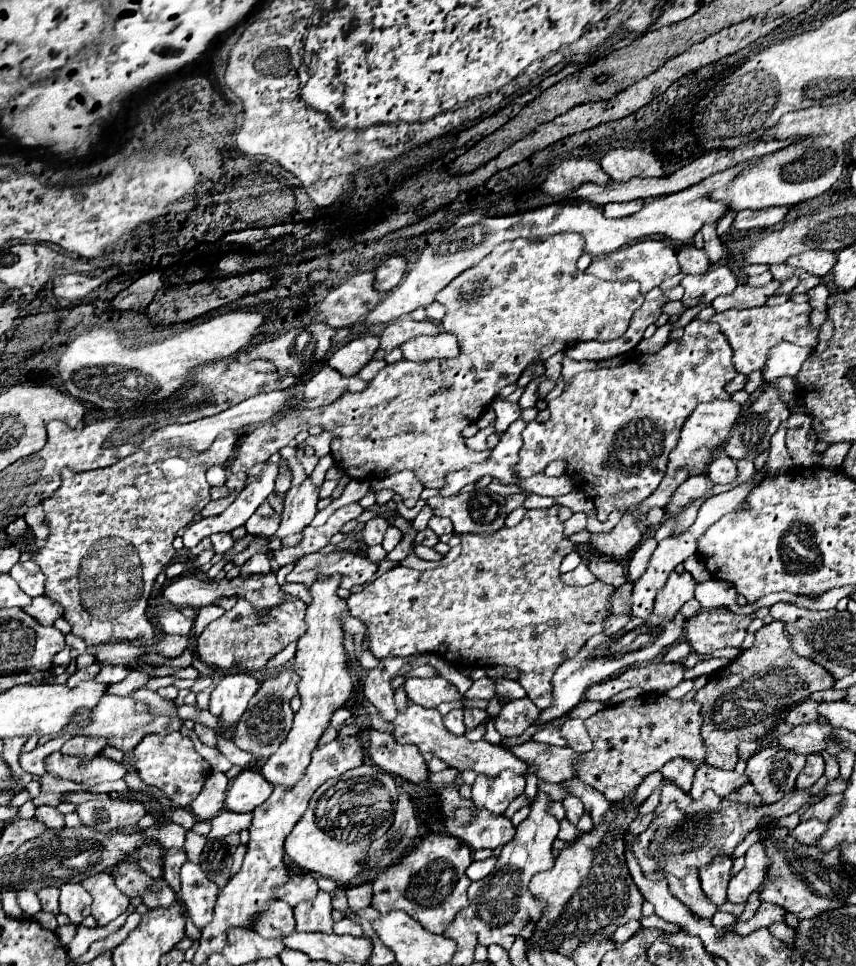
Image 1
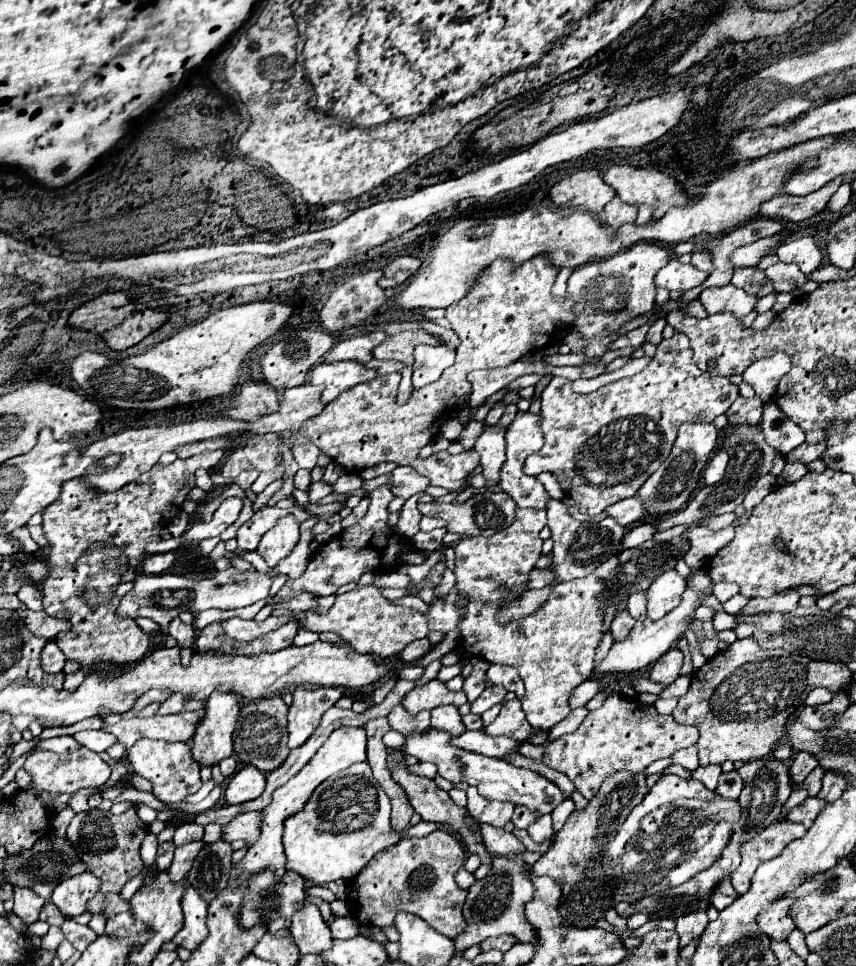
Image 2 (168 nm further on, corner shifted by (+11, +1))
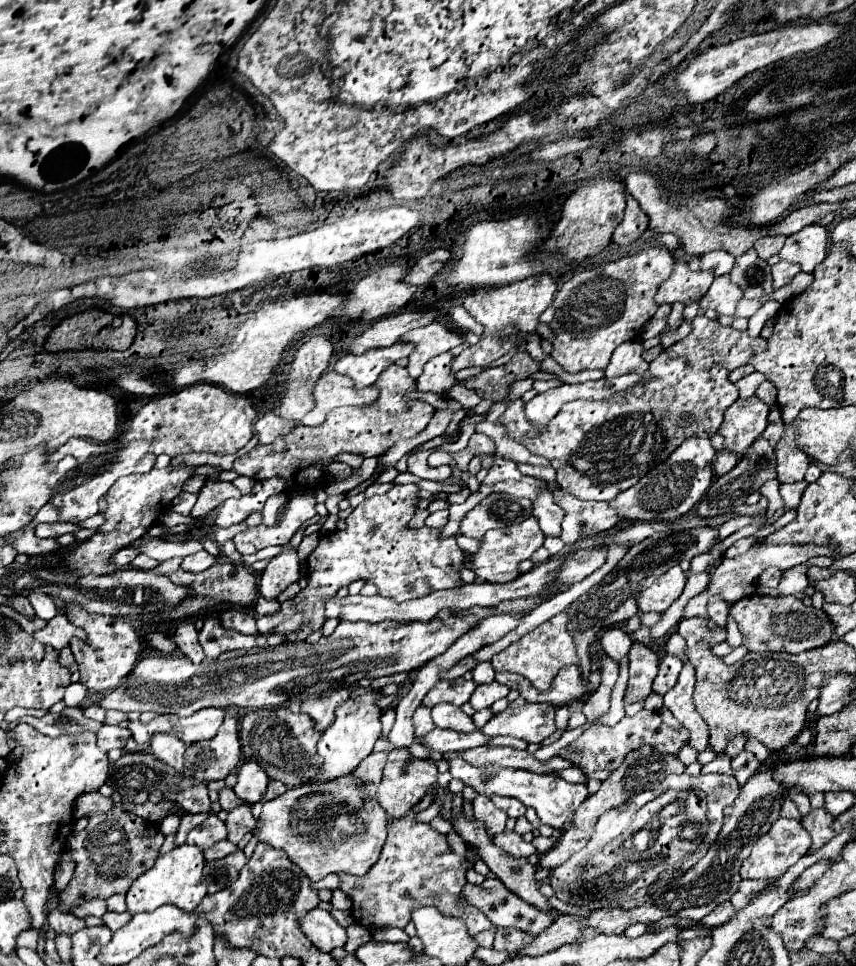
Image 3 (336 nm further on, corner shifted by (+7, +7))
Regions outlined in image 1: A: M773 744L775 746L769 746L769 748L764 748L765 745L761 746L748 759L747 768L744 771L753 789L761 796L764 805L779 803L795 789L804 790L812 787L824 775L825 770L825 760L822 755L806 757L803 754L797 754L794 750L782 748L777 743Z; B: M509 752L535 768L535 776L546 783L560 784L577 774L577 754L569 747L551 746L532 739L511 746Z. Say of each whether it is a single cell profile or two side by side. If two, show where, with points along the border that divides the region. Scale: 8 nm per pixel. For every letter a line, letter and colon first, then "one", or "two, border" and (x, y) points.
A: two, border (806, 757), (802, 769), (796, 775), (796, 788)
B: one

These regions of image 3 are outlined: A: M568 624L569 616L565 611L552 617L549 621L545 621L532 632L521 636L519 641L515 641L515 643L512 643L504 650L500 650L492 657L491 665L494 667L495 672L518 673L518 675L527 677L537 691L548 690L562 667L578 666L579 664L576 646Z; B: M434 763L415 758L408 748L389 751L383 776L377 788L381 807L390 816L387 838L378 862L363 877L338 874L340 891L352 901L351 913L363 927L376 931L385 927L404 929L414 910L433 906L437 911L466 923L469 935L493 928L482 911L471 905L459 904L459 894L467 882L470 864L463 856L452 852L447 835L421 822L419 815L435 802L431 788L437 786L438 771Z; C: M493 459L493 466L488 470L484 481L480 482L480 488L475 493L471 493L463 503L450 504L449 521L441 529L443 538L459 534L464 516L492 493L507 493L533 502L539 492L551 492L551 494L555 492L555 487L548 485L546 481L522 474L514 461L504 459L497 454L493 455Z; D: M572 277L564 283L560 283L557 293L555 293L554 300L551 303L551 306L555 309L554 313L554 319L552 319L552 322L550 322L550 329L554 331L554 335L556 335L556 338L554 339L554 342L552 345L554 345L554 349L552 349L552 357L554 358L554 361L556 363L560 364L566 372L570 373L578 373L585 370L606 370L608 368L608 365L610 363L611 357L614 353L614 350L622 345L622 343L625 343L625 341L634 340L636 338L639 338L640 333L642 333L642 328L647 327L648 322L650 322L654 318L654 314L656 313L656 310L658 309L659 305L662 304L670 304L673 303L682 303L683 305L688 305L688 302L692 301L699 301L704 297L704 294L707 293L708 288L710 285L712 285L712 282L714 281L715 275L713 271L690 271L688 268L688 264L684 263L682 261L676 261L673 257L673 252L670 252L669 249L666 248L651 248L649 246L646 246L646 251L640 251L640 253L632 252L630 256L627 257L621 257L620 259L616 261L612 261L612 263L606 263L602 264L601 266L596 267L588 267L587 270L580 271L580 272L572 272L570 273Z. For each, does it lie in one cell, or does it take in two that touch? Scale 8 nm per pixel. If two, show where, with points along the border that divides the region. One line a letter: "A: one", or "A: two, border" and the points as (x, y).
A: one
B: two, border (430, 792), (402, 816), (390, 818)
C: one
D: two, border (678, 261), (669, 276), (657, 288), (654, 299), (658, 305)

